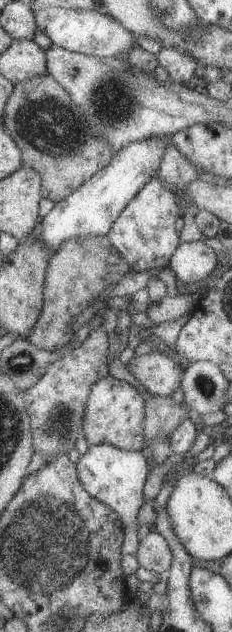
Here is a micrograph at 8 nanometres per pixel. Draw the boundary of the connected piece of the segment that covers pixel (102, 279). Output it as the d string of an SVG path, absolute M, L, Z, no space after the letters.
M88 235L63 240L48 259L43 282L43 306L25 339L37 349L62 350L72 340L78 314L92 303L98 294L102 294L110 284L116 284L131 269L111 245L107 235Z

